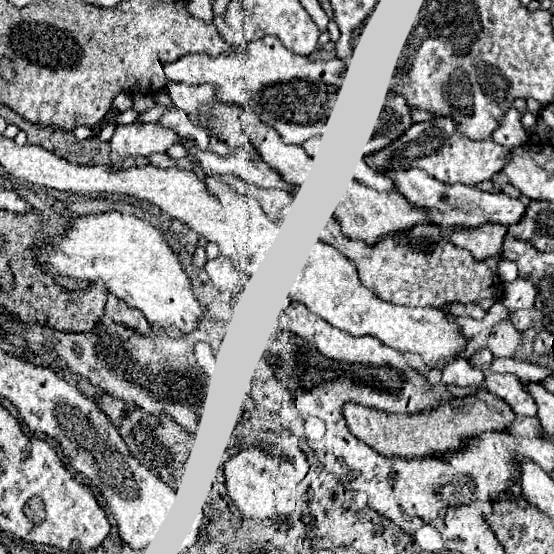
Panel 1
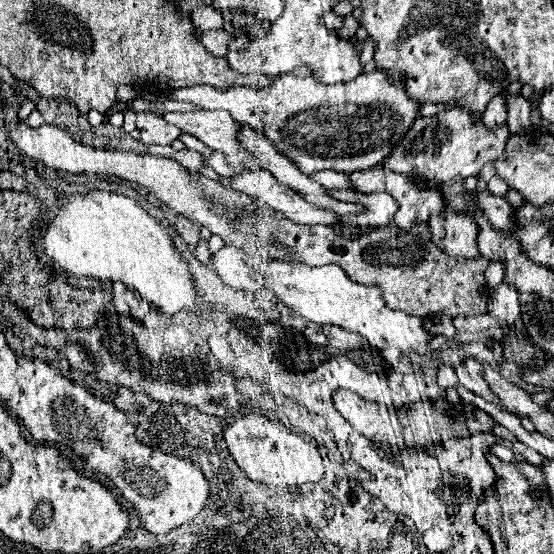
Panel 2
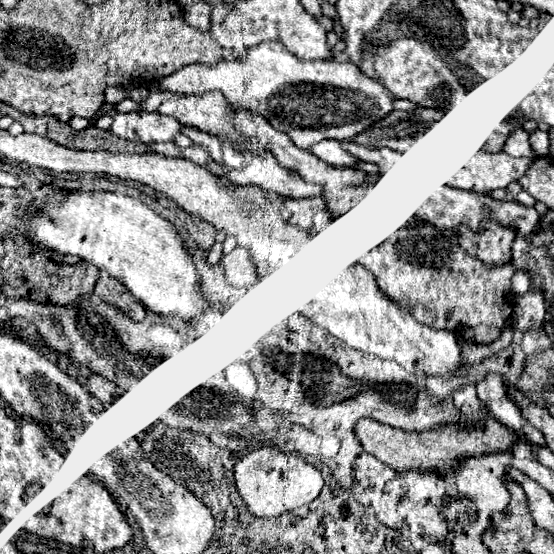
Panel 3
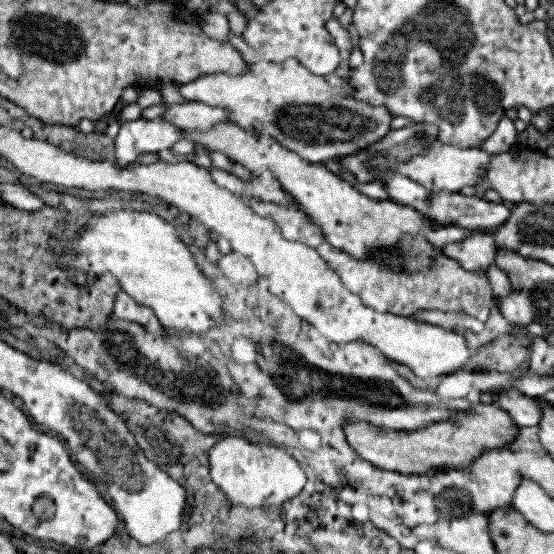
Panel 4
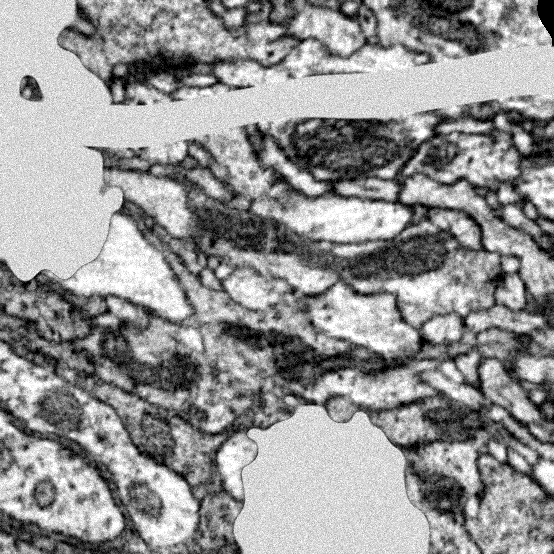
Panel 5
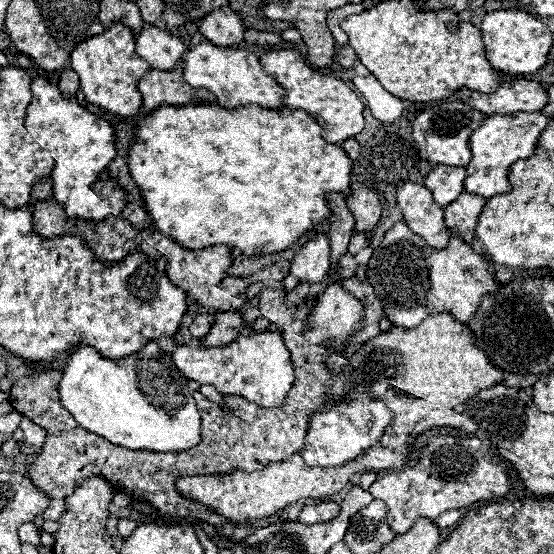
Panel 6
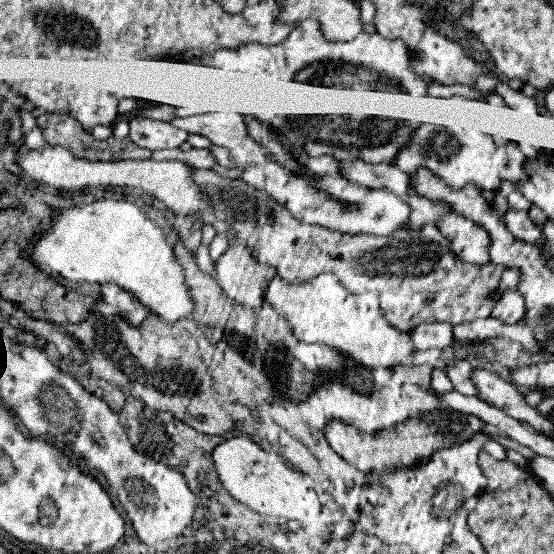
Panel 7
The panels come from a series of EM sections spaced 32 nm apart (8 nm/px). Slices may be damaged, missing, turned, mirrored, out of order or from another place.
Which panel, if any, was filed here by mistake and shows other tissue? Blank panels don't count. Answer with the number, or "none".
6

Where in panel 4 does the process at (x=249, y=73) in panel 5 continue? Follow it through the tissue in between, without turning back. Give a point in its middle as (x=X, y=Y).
(x=322, y=122)

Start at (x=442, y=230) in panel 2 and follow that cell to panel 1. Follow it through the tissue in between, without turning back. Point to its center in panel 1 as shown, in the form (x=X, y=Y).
(x=485, y=242)

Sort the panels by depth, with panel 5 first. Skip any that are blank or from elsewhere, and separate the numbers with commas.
5, 7, 2, 3, 1, 4

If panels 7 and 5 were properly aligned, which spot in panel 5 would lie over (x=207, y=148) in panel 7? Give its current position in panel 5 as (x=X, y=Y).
(x=211, y=170)

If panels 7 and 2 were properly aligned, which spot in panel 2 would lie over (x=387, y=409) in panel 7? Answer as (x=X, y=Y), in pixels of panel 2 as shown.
(x=393, y=381)

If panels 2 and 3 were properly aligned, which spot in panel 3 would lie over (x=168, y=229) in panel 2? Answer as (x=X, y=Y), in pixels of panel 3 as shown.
(x=179, y=232)

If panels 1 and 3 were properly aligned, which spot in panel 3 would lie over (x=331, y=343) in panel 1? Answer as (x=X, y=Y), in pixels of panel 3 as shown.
(x=353, y=368)

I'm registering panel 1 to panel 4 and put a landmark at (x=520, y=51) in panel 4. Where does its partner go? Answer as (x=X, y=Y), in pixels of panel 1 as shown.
(x=525, y=43)

